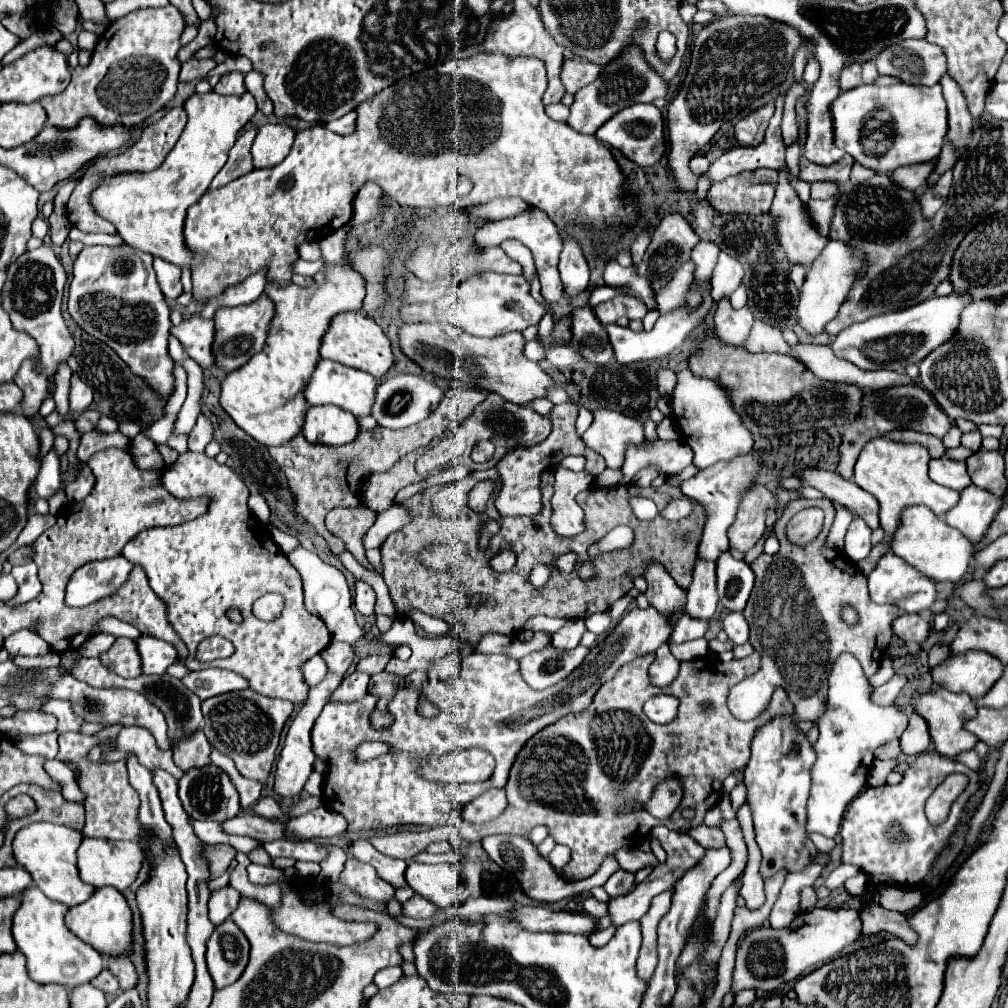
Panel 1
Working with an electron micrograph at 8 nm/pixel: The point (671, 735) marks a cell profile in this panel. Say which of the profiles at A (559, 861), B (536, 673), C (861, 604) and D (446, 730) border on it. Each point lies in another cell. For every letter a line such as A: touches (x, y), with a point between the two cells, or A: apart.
A: touches (570, 853)
B: apart
C: touches (766, 704)
D: touches (570, 714)

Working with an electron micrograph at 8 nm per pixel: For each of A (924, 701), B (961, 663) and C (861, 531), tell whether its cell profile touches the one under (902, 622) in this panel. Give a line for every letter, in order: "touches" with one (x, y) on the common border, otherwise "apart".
A: apart
B: apart
C: apart

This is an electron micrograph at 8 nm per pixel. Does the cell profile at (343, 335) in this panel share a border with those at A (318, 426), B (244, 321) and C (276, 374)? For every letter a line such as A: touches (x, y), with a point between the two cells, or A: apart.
A: apart
B: apart
C: touches (330, 326)

